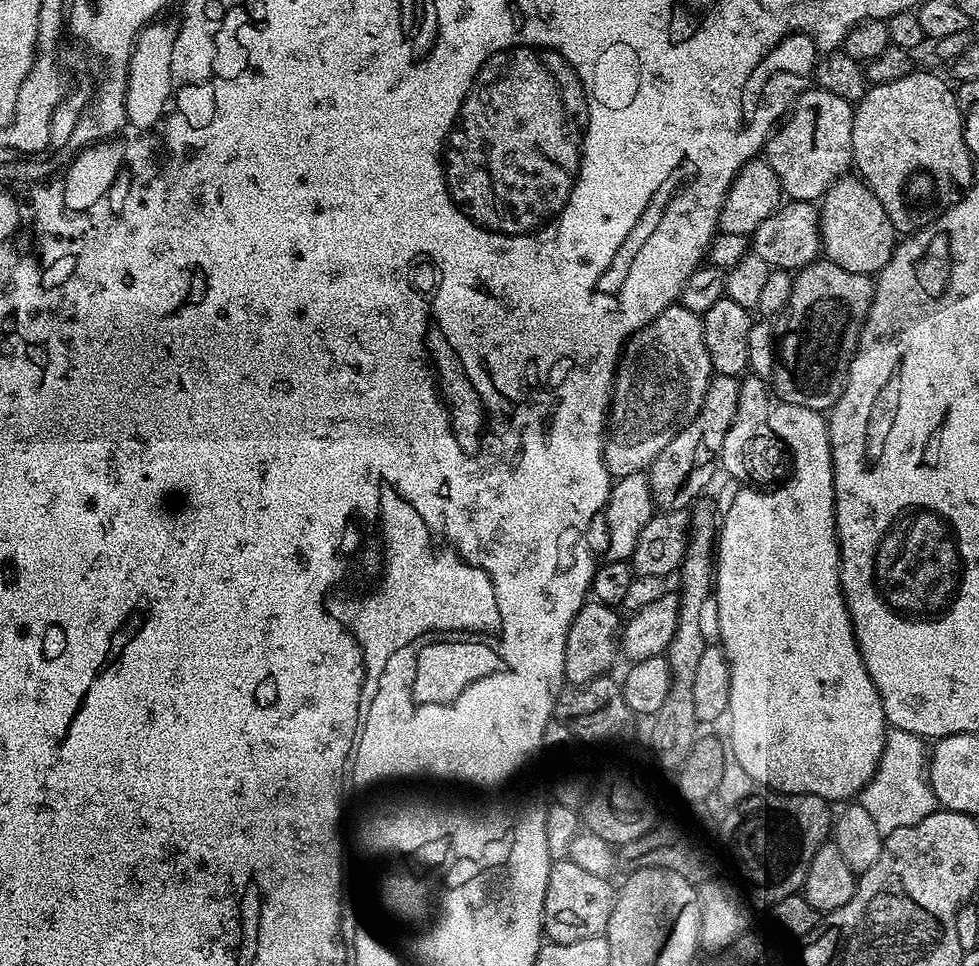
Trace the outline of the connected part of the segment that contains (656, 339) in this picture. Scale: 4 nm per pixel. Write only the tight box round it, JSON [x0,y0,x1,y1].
[604,302,714,478]

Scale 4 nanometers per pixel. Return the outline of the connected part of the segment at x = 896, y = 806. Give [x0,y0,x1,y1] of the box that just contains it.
[858,727,937,836]

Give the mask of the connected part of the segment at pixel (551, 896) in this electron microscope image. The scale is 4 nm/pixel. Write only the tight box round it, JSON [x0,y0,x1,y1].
[544,860,616,943]

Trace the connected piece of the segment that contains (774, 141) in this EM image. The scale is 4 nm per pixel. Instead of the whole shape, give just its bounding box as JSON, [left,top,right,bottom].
[762,86,853,201]

